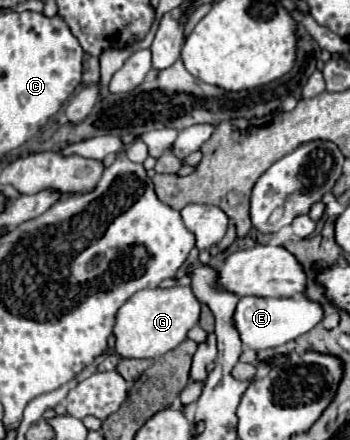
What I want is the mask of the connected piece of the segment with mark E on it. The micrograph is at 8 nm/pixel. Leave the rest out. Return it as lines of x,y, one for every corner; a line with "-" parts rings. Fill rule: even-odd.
303,294
293,298
257,298
257,296
243,296
233,314
233,326
237,328
243,346
251,350
275,348
285,342
299,338
301,334
309,332
315,324
323,318
323,310
317,302
307,300

